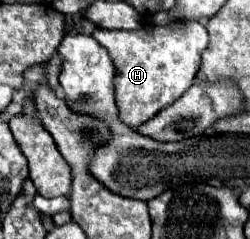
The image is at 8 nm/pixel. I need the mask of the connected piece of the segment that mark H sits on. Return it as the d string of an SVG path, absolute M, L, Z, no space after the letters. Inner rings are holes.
M176 21L168 27L140 27L136 31L96 29L92 37L108 49L114 61L114 91L120 119L134 129L188 91L200 69L200 55L208 45L208 31L198 21Z

